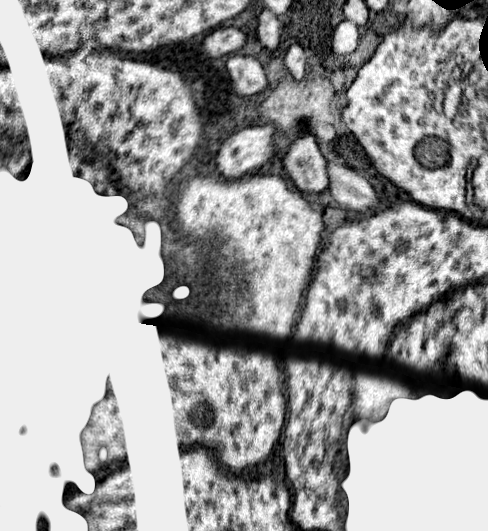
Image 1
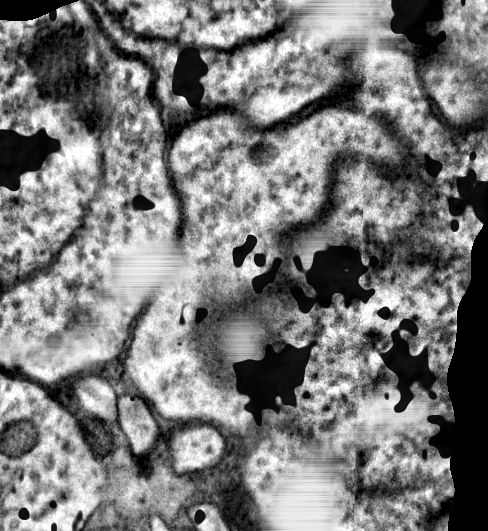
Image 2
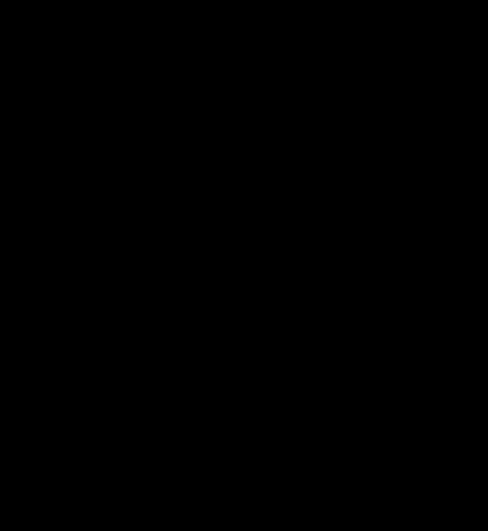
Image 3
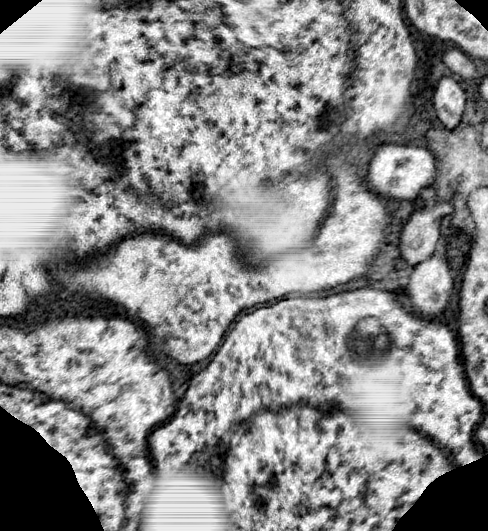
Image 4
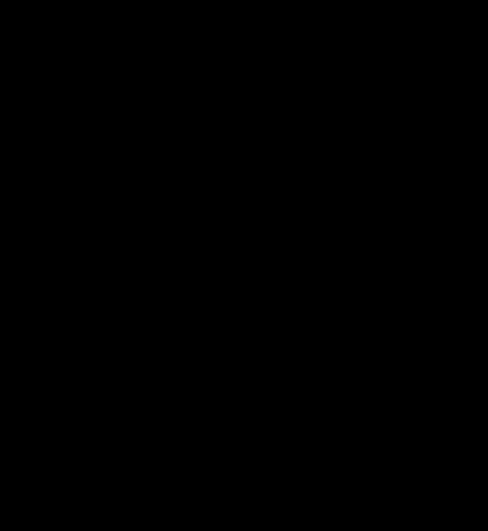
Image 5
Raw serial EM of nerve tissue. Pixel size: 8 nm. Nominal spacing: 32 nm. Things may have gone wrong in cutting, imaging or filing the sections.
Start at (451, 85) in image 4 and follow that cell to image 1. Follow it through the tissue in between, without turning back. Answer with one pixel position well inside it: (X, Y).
(248, 78)

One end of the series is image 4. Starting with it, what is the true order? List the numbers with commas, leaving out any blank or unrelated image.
4, 2, 1

